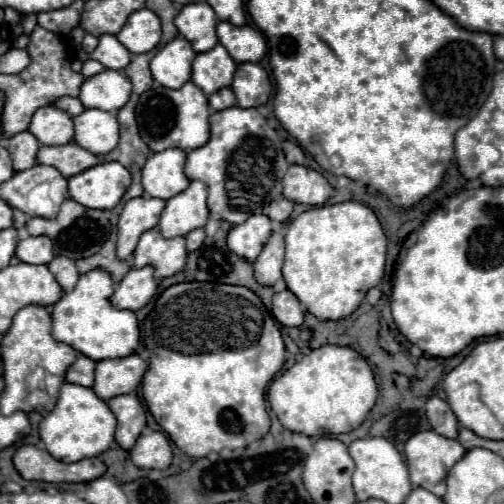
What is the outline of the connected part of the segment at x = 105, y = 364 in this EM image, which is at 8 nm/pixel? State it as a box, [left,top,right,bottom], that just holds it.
[93,354,147,402]

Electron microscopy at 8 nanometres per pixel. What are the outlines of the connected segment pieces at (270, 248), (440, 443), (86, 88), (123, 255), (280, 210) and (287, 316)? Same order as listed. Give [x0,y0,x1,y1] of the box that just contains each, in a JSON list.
[[253,230,283,286],[405,430,465,496],[79,70,131,110],[117,196,165,260],[265,196,293,224],[273,290,303,326]]

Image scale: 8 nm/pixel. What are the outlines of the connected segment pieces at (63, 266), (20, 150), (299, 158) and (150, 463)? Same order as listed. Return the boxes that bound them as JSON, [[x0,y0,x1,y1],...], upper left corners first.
[[49,256,79,292],[9,132,39,172],[283,140,305,164],[129,430,171,470]]

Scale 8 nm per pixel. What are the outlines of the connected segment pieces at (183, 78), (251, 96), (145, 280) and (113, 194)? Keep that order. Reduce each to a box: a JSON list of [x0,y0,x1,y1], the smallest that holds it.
[[151,36,193,88],[231,64,271,108],[111,268,157,310],[69,162,131,208]]

